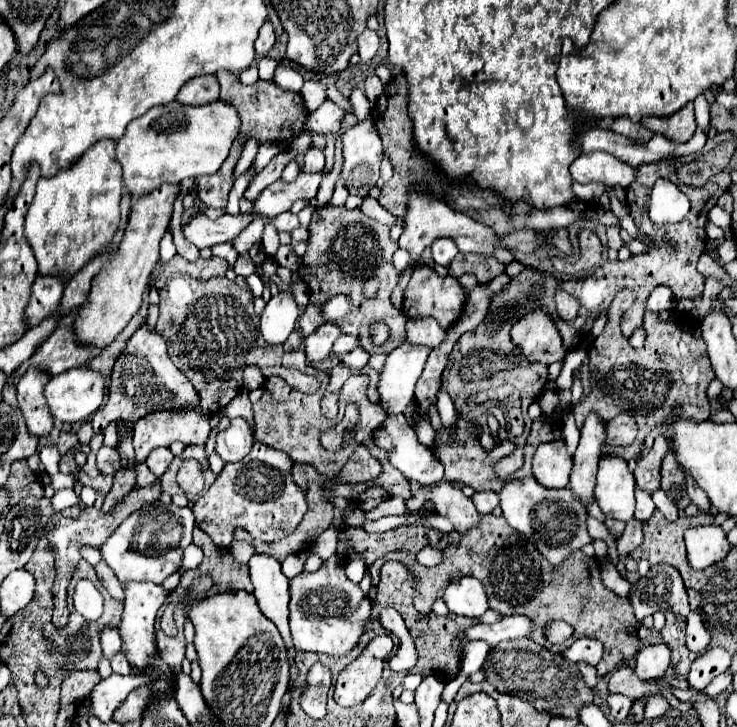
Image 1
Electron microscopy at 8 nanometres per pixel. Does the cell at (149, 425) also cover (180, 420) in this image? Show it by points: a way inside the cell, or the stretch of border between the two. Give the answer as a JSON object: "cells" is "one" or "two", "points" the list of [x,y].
{"cells":"one","points":[[164,425]]}

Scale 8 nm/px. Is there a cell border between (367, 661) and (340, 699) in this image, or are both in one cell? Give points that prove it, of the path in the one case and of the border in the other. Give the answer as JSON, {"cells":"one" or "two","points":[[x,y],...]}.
{"cells":"one","points":[[359,682]]}

